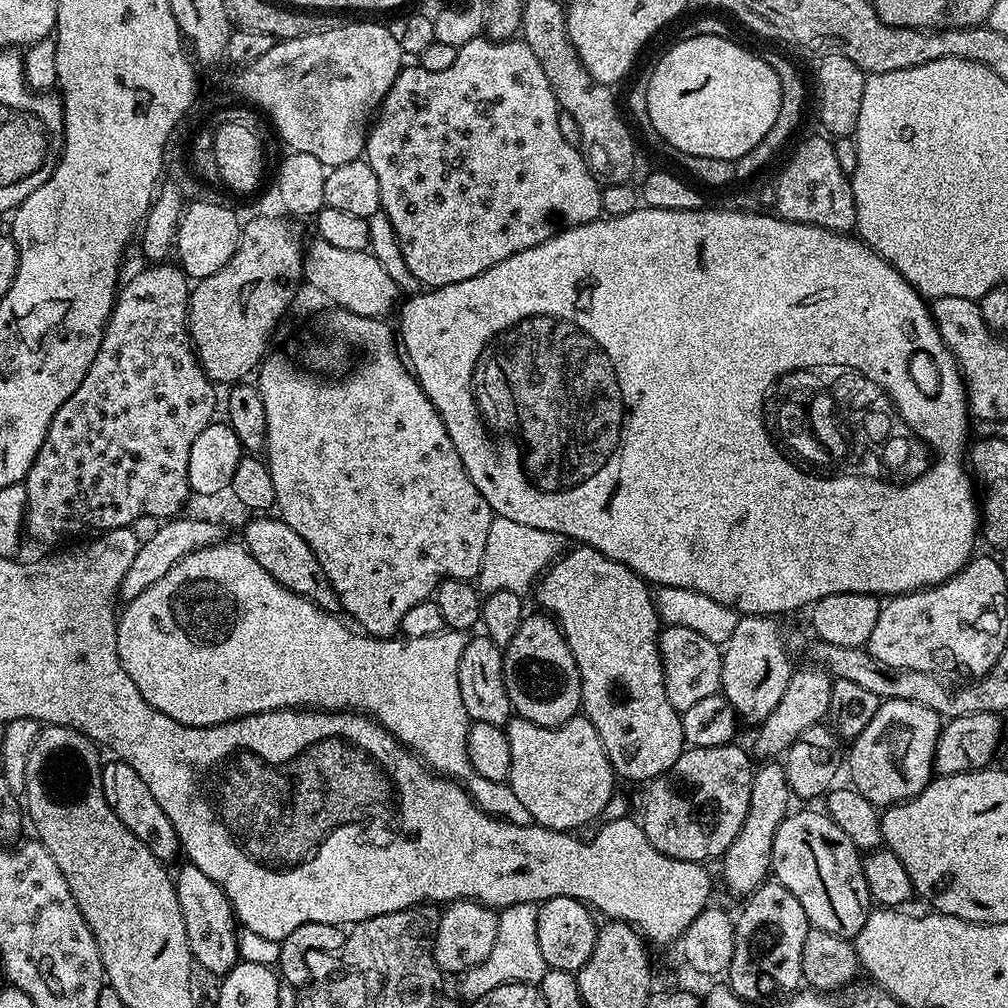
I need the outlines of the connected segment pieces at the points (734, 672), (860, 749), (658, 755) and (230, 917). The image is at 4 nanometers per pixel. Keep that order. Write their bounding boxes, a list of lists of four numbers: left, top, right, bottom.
[[720,615,794,726],[846,700,941,810],[538,546,686,782],[174,862,240,978]]

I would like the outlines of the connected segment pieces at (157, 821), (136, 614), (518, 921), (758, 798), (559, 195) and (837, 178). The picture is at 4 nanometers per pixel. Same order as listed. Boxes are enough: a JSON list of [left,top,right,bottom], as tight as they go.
[[100,758,182,858],[116,542,533,824],[459,904,549,1001],[722,762,794,898],[364,34,601,289],[774,135,856,233]]

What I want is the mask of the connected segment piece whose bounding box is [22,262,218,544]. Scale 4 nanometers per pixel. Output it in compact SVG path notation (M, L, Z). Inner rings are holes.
M156 262L151 266L144 266L137 276L132 276L128 280L128 285L121 287L116 293L116 303L112 306L112 315L108 317L108 324L104 328L104 337L98 346L98 354L94 358L94 362L90 366L90 370L86 370L86 378L82 378L82 382L78 386L78 390L74 390L74 394L70 394L70 398L66 398L66 402L62 402L62 406L58 410L58 414L54 414L54 418L50 422L50 430L46 430L46 442L42 442L42 450L38 450L38 458L34 458L34 466L30 466L28 477L22 481L26 490L26 504L24 505L24 526L27 535L32 535L40 544L56 544L59 540L68 540L64 542L72 542L77 538L87 537L89 534L99 534L109 532L115 528L126 528L135 525L135 520L140 520L143 516L164 516L160 518L172 518L177 515L176 512L190 497L190 489L188 487L188 467L190 466L190 446L194 446L194 441L198 438L198 434L202 434L202 430L206 430L206 426L213 423L216 412L216 391L217 385L206 375L204 367L200 365L199 358L196 357L196 350L192 347L192 336L188 332L188 298L190 295L190 280L184 275L183 268L172 262Z

